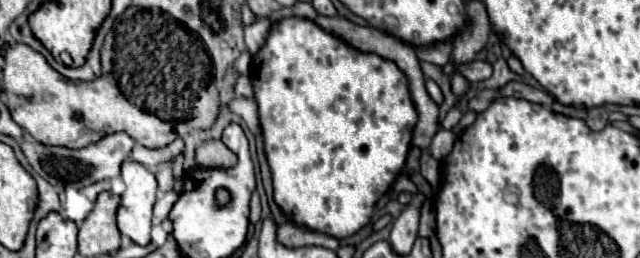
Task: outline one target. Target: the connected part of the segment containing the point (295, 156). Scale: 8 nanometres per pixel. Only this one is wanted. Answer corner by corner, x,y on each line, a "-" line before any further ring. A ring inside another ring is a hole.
282,19
270,29
270,35
264,43
264,47
258,51
258,55
252,59
250,65
250,79
254,87
254,99
258,103
260,111
260,125
262,125
262,135
264,135
264,145
266,145
266,155
268,155
268,165
272,171
272,183
274,183
274,201
276,205
286,213
286,207
296,207
296,223
300,227
306,227
308,231
324,233
336,239
346,239
354,233
358,233
362,227
366,227
372,219
374,207
378,199
390,189
394,179
400,175
408,149
410,149
410,139
412,139
412,127
416,125
416,109
408,93
408,83
404,73
396,67
396,63
380,59
378,55
372,53
360,53
354,47
346,45
342,39
326,33
320,29
314,21
308,19

